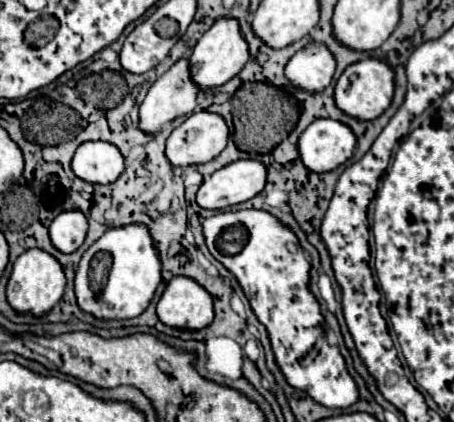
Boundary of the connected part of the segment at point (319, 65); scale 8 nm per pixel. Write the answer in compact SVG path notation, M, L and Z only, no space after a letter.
M309 43L297 51L285 65L285 77L293 87L301 87L309 95L321 93L333 79L335 59L321 43Z

